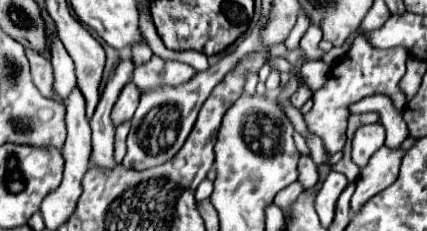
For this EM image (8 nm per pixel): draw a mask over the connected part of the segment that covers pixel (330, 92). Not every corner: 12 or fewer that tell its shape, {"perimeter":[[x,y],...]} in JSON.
{"perimeter":[[359,35],[305,115],[333,155],[345,145],[349,107],[387,95],[397,111],[405,51]]}

